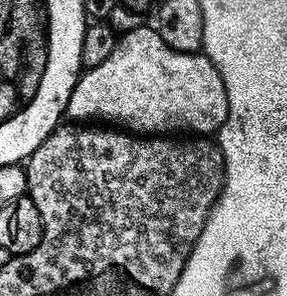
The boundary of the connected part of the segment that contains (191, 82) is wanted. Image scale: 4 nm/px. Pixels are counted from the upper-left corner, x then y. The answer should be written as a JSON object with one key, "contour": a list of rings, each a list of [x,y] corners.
{"contour":[[[148,26],[148,28],[132,28],[125,36],[123,33],[117,39],[114,51],[110,53],[110,58],[106,58],[106,62],[81,71],[80,77],[76,80],[73,93],[70,94],[67,115],[76,122],[92,122],[95,121],[92,120],[95,116],[112,118],[113,122],[116,123],[113,125],[123,125],[125,129],[131,130],[136,134],[216,134],[219,133],[220,127],[228,120],[228,95],[218,70],[212,65],[212,61],[207,56],[200,52],[179,52],[170,46],[166,46],[166,42],[162,42],[162,38],[157,34],[155,27]]]}

